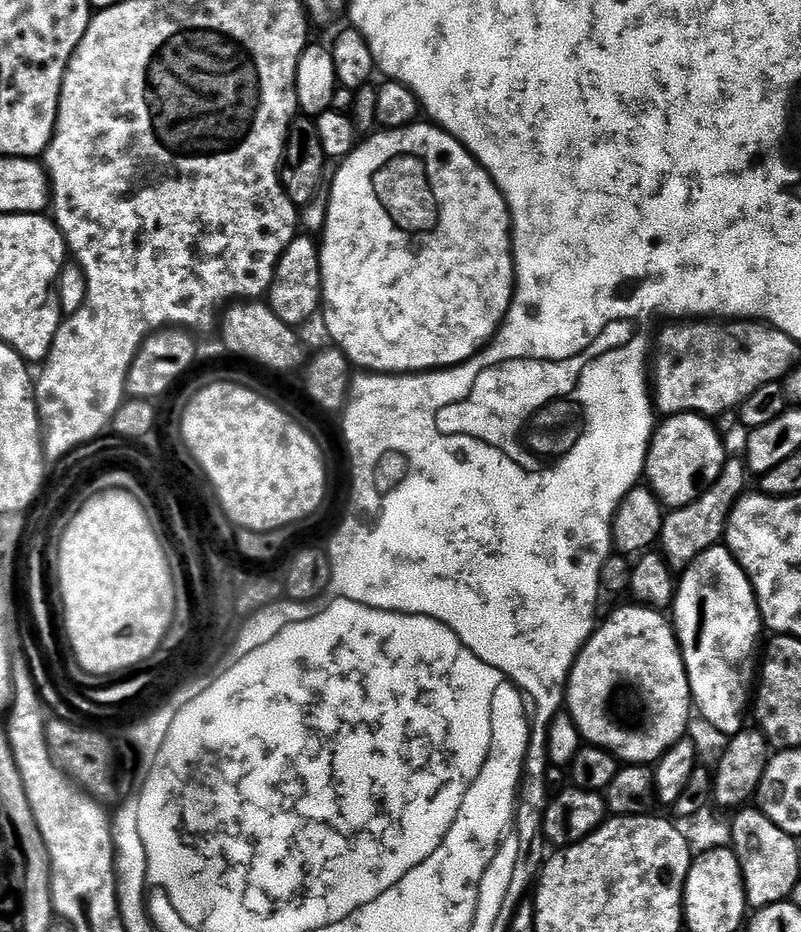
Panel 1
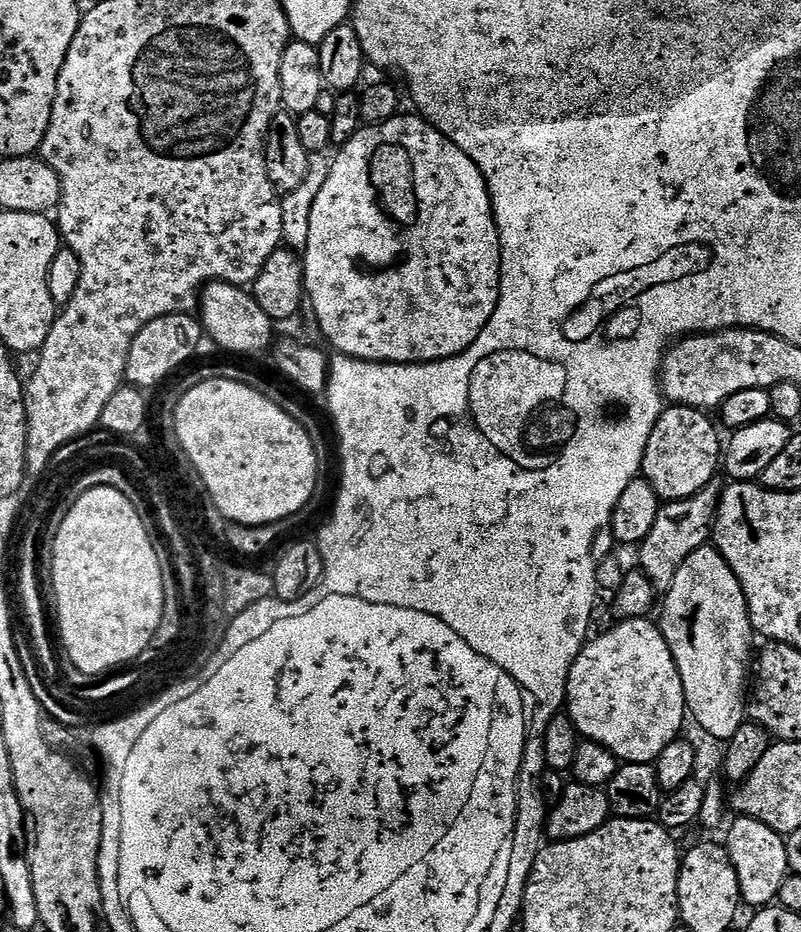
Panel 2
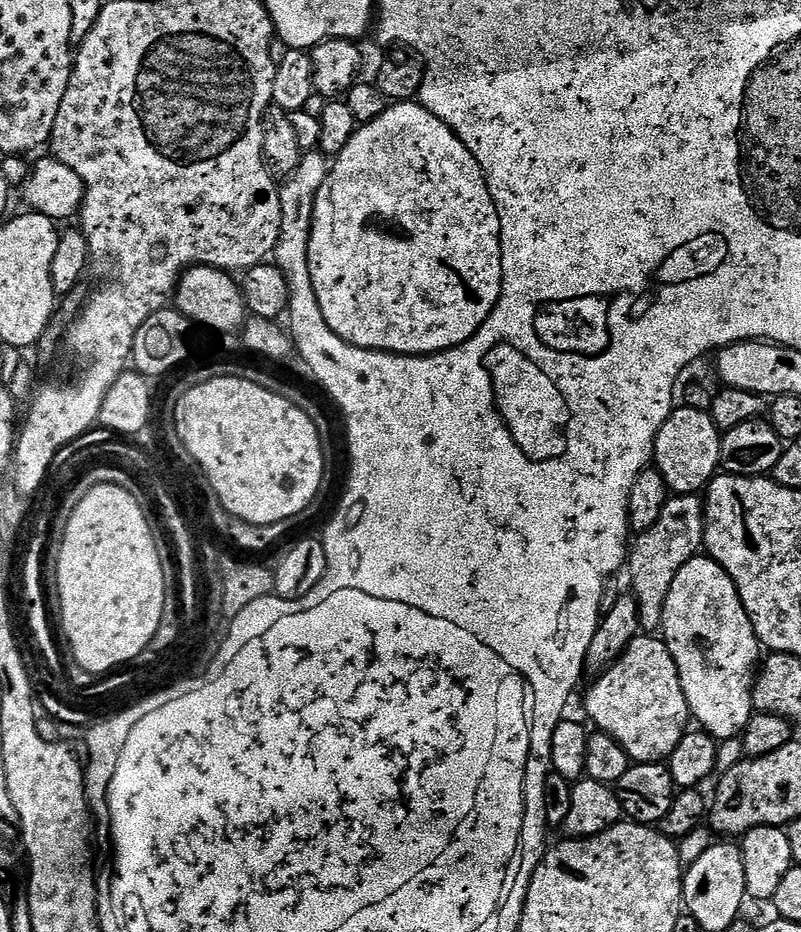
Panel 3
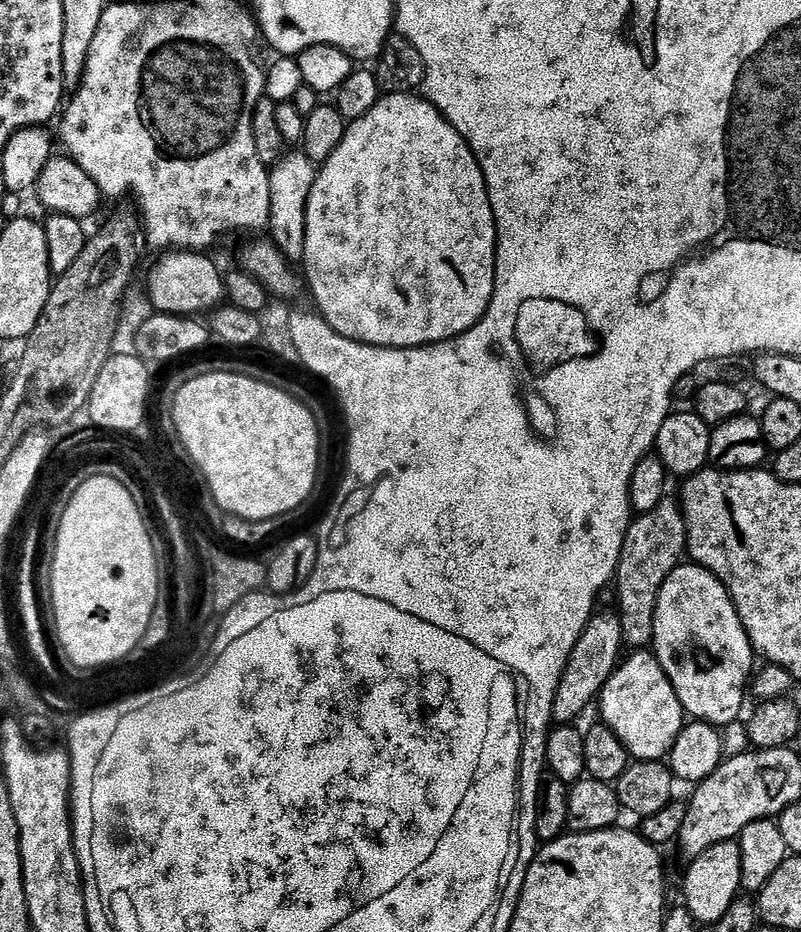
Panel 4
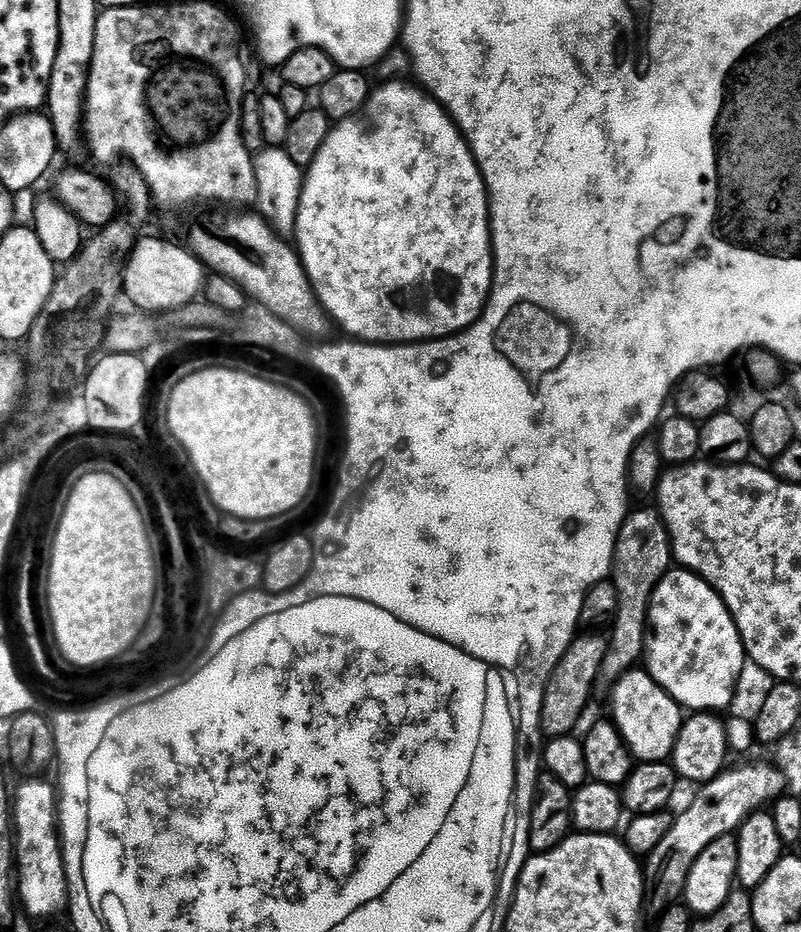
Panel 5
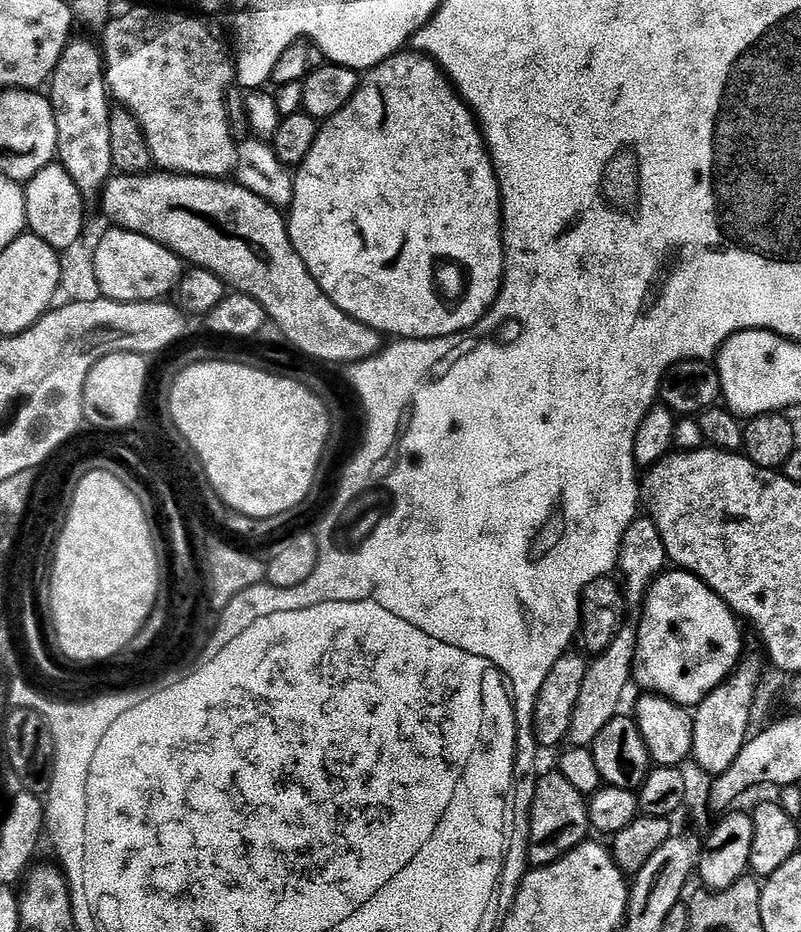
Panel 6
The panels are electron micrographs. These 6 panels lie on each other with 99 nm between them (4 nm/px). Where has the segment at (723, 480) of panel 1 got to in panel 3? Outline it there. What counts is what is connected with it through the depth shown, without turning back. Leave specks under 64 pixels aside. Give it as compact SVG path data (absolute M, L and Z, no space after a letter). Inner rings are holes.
M676 494L664 501L658 522L631 541L626 557L626 572L632 579L630 595L636 600L641 629L648 634L660 632L666 594L676 577L676 571L690 557L701 551L704 542L704 506L696 494Z

